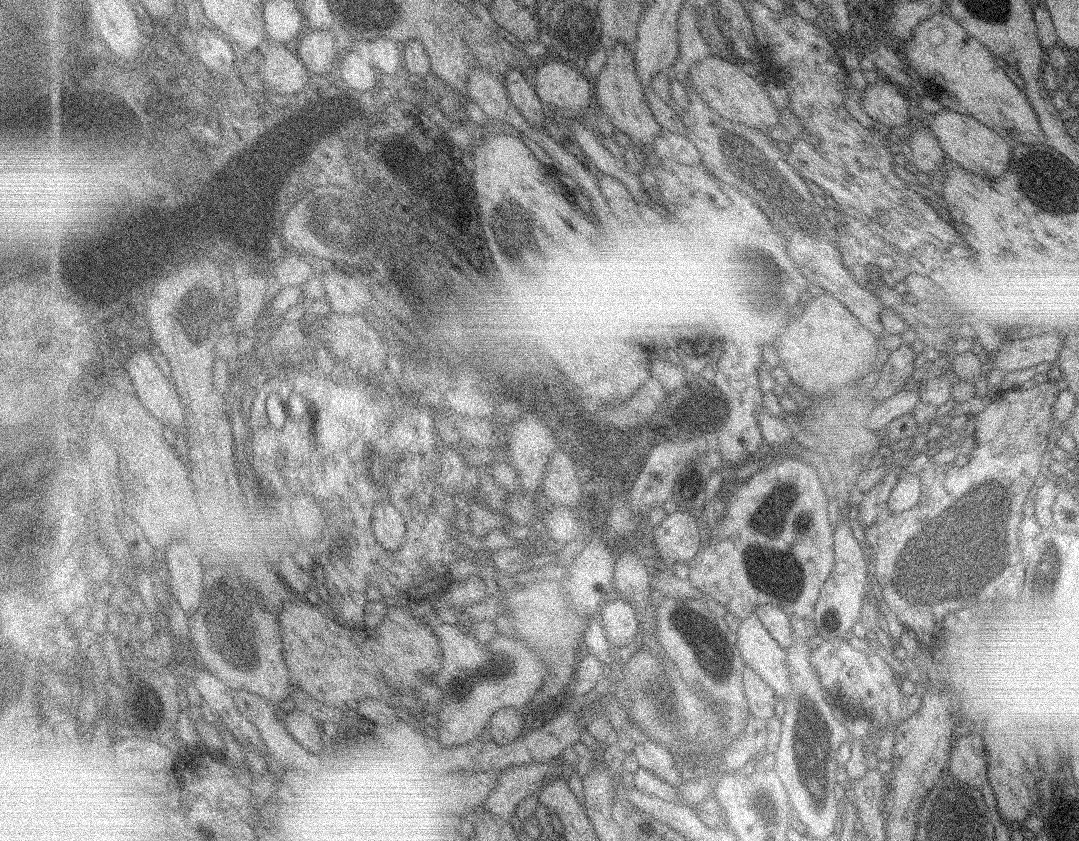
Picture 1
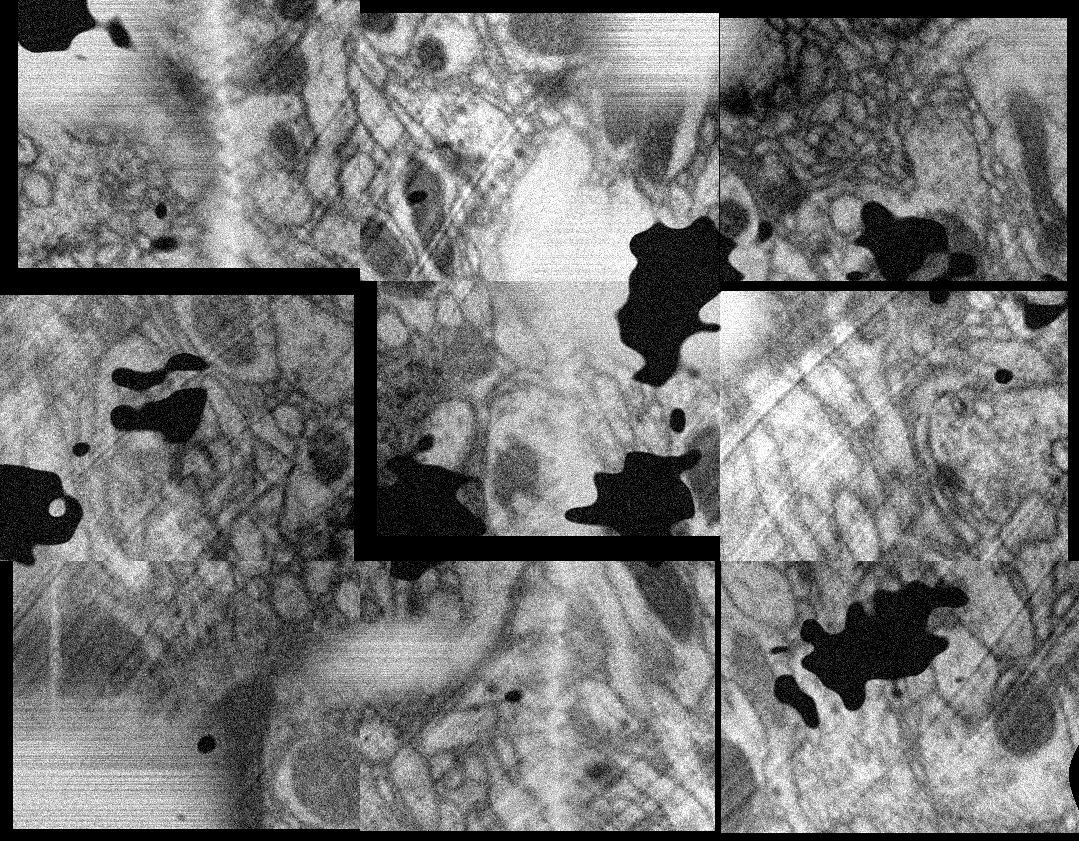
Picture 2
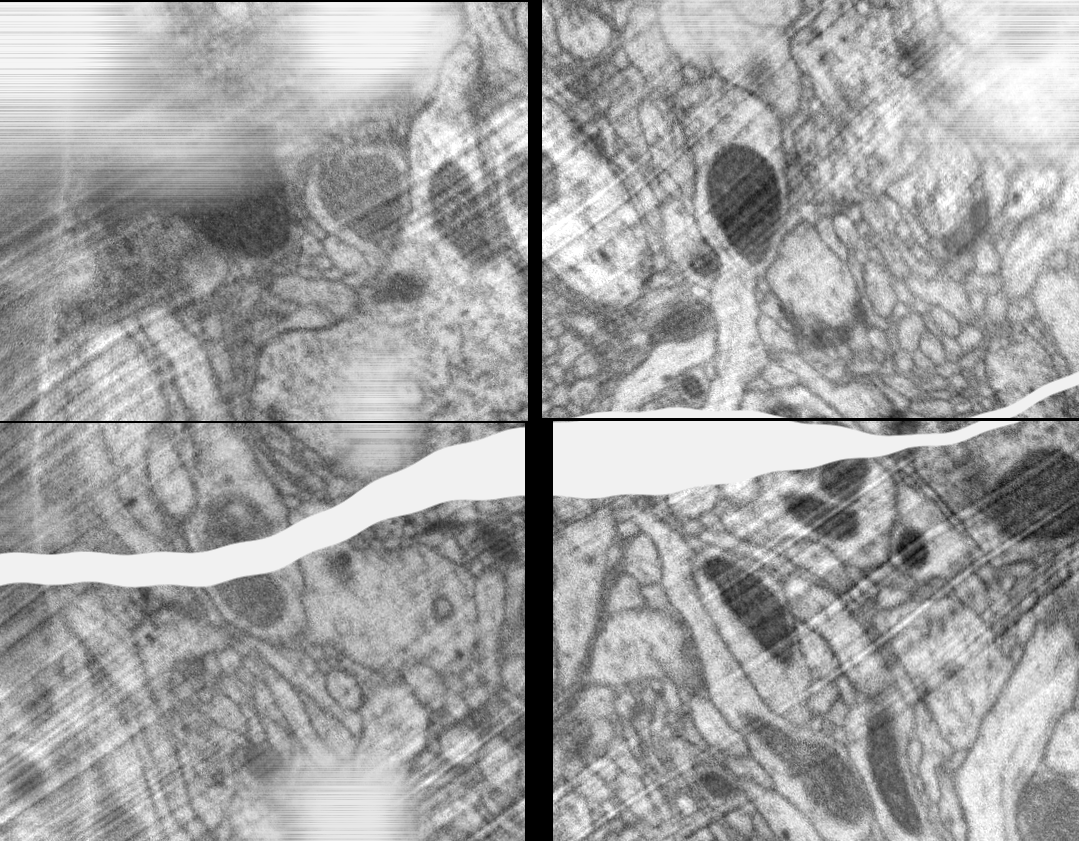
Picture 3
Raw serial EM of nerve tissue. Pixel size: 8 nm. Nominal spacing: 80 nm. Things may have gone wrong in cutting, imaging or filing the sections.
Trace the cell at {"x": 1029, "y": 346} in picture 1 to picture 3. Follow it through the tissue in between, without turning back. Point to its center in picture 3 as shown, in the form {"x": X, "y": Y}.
{"x": 1025, "y": 257}

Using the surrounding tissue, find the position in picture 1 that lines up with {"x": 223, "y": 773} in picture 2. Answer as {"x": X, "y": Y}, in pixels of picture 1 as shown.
{"x": 233, "y": 225}

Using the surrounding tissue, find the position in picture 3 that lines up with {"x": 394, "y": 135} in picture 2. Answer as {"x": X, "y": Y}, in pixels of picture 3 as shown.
{"x": 860, "y": 655}

